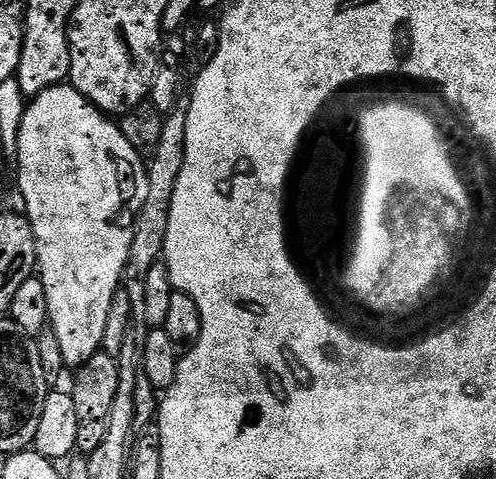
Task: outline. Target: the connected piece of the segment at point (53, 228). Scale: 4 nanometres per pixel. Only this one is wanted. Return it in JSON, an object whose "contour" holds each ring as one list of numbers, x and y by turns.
{"contour":[[67,82,45,90,28,103,17,137,18,148,19,192,37,242,37,275,45,286,45,298,49,298,49,328,55,331,55,344,64,362,78,366,102,349,109,306,113,306,113,294,121,287,134,240,132,229,115,224,115,219,134,200,142,202,149,194,148,165,118,123]]}

